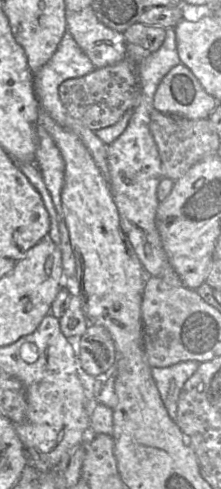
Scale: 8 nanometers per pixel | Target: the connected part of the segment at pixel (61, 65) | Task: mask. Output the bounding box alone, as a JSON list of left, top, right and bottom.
[34,31,108,182]

